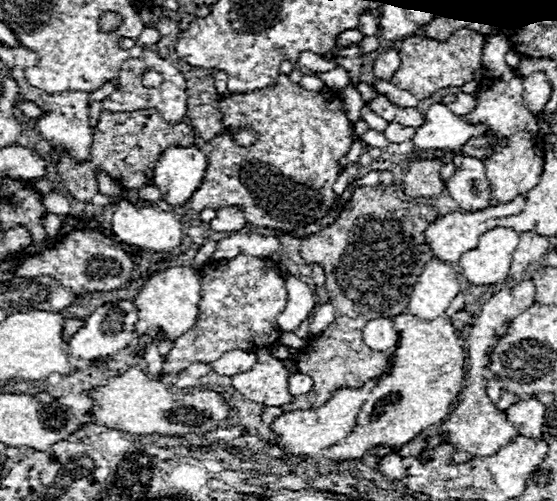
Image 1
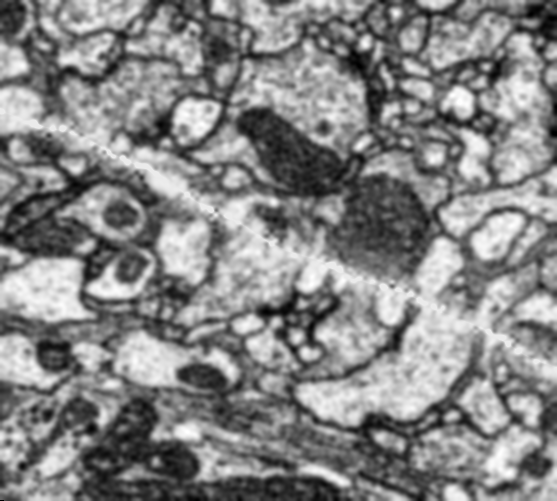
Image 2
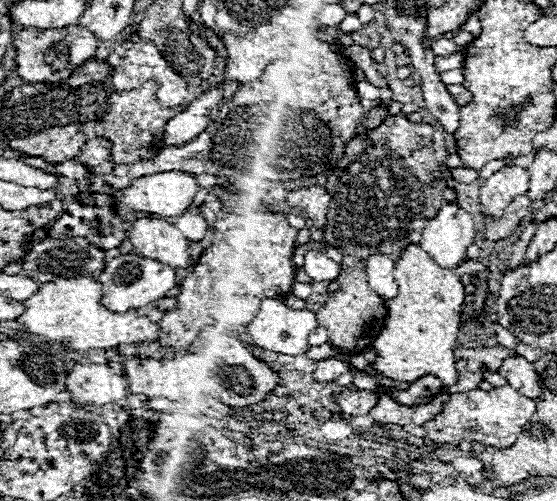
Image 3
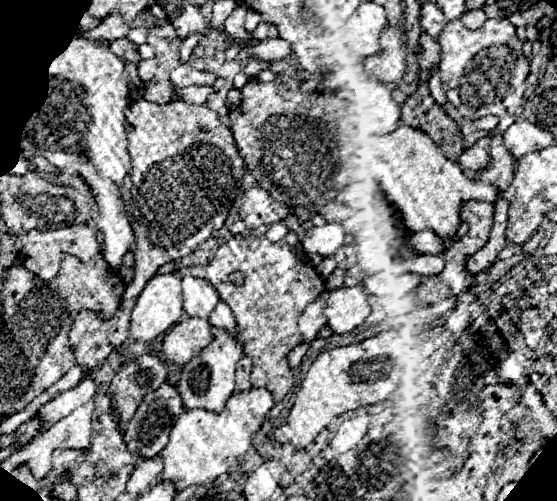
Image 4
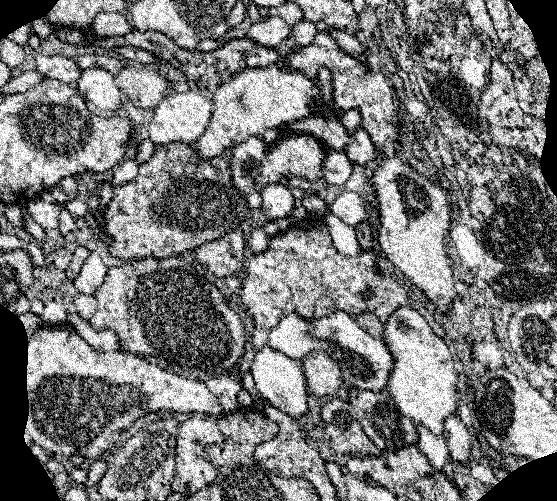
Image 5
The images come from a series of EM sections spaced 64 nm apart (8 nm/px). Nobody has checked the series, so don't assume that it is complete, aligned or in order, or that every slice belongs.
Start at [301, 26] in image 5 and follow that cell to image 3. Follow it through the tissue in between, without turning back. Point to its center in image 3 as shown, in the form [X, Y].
[418, 341]

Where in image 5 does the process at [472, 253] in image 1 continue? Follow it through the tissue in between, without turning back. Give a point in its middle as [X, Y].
[97, 84]

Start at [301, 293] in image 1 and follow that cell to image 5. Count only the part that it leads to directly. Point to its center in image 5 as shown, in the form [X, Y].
[278, 202]

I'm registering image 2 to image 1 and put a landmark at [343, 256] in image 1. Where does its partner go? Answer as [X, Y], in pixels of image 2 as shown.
[350, 224]

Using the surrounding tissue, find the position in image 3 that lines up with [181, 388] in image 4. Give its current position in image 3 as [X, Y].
[113, 260]

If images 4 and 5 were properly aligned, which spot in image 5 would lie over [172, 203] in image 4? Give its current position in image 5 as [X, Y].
[189, 332]

